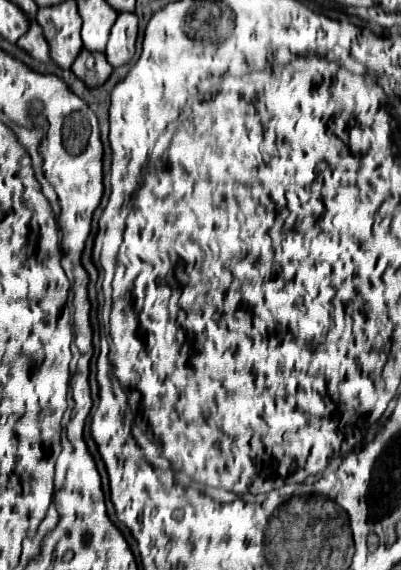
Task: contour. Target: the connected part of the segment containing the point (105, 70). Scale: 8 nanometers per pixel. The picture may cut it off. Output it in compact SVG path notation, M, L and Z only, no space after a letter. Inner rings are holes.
M82 49L72 65L72 73L84 81L86 87L100 87L110 77L112 65L106 61L104 53L90 53Z

